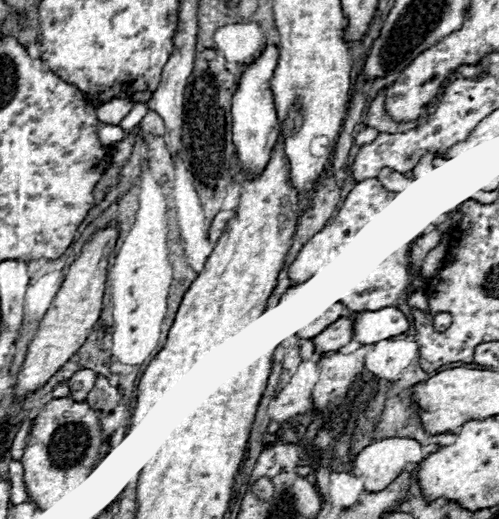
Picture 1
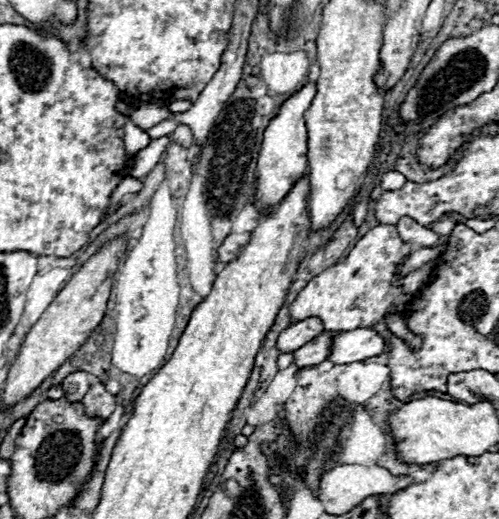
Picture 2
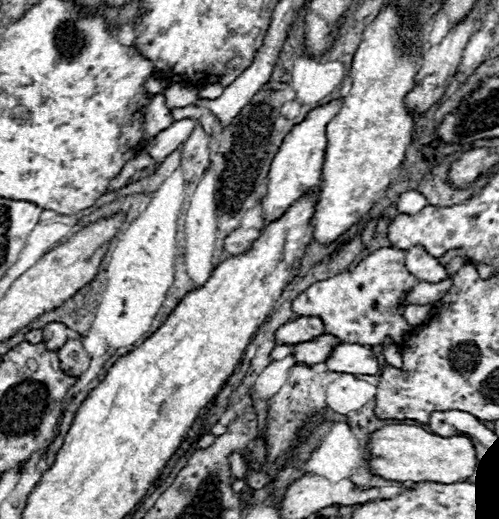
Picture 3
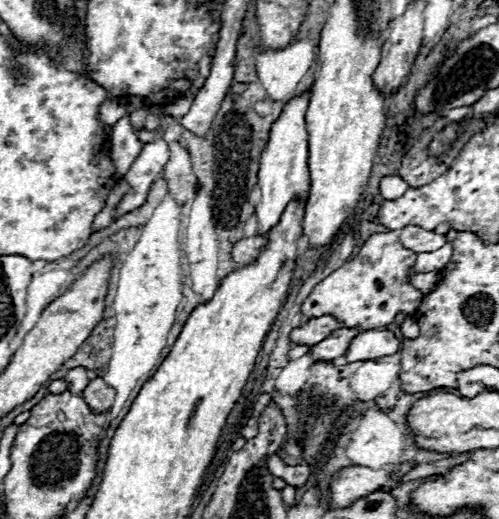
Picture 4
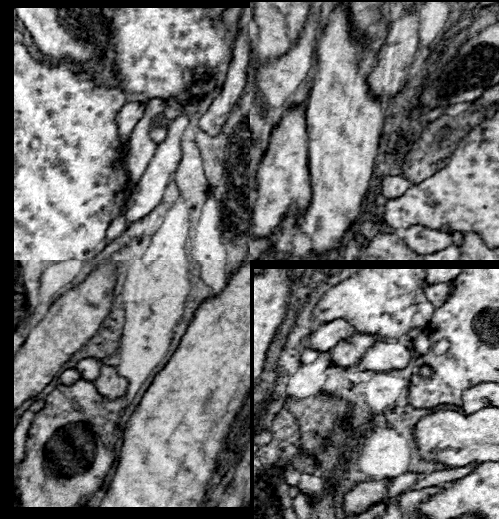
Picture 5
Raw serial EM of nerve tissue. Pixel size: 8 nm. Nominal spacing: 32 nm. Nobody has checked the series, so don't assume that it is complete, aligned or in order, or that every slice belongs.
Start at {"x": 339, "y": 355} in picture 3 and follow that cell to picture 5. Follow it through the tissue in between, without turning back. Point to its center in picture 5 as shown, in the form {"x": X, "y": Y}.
{"x": 381, "y": 357}

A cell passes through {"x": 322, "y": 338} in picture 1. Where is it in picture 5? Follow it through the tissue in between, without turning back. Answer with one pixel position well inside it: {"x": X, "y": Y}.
{"x": 348, "y": 353}

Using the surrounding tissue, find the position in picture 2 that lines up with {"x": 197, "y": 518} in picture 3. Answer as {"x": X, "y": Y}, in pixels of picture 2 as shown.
{"x": 248, "y": 514}

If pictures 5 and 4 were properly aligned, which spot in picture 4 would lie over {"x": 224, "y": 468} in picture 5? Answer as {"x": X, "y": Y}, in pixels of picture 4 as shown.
{"x": 207, "y": 486}

